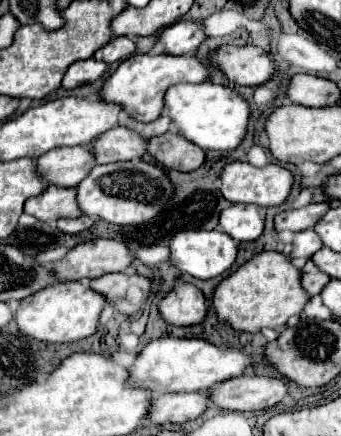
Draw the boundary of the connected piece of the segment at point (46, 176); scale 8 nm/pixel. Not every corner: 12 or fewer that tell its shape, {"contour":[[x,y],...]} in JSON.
{"contour":[[89,146],[37,158],[45,182],[73,188],[95,166]]}

